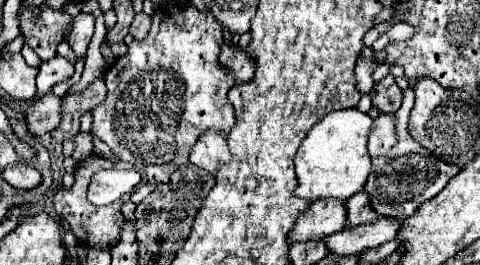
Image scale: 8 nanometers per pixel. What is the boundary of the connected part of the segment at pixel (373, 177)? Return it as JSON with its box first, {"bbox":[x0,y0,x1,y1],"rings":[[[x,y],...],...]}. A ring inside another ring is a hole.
{"bbox":[364,87,458,219],"rings":[[[408,87],[404,89],[402,107],[396,111],[396,145],[390,149],[390,153],[382,157],[372,157],[372,171],[366,179],[364,191],[368,193],[372,209],[382,217],[394,217],[394,219],[406,219],[410,217],[420,203],[436,197],[448,181],[458,173],[456,165],[448,165],[440,159],[434,159],[434,155],[428,155],[422,145],[418,145],[406,131],[408,117],[414,105],[414,91]]]}

